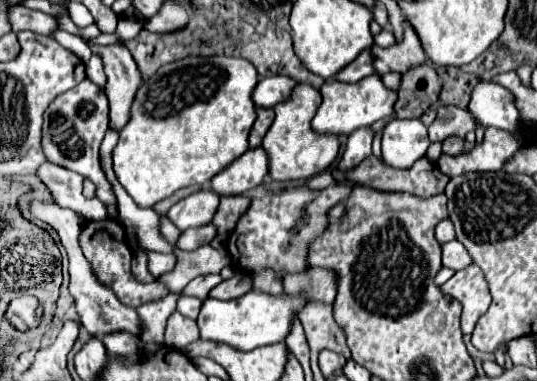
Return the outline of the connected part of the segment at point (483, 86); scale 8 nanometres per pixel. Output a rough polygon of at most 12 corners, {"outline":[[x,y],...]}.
{"outline":[[481,80],[469,112],[483,126],[521,130],[513,94]]}

